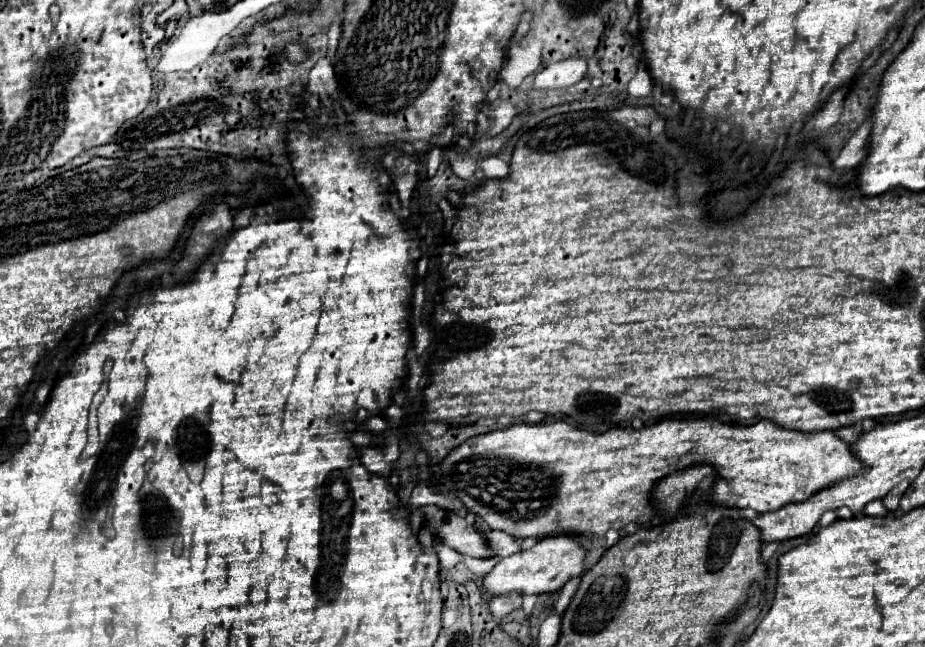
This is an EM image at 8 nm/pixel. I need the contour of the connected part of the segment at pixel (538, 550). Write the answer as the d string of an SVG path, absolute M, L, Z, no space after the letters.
M554 535L538 541L534 547L514 553L502 559L492 573L484 579L484 589L490 595L504 595L512 591L520 591L524 595L532 593L554 593L564 587L572 577L578 577L584 571L584 559L588 551L574 535Z

